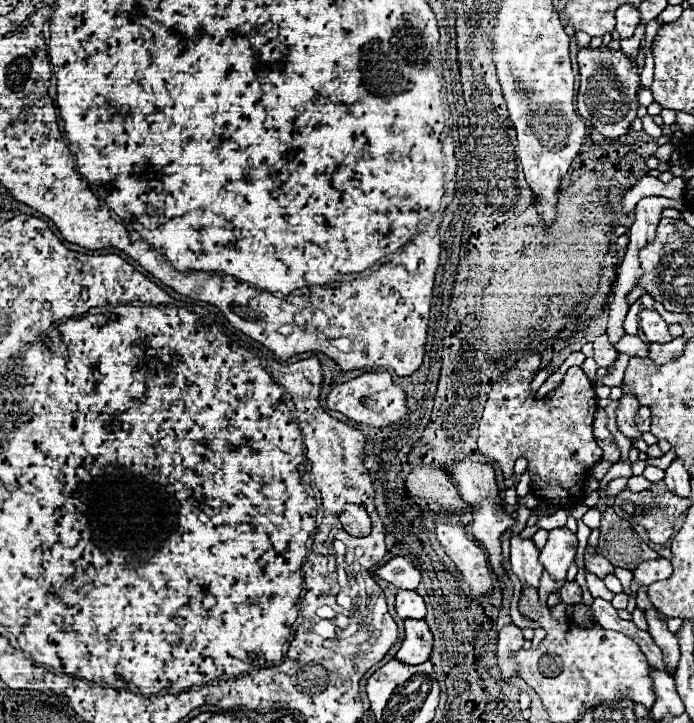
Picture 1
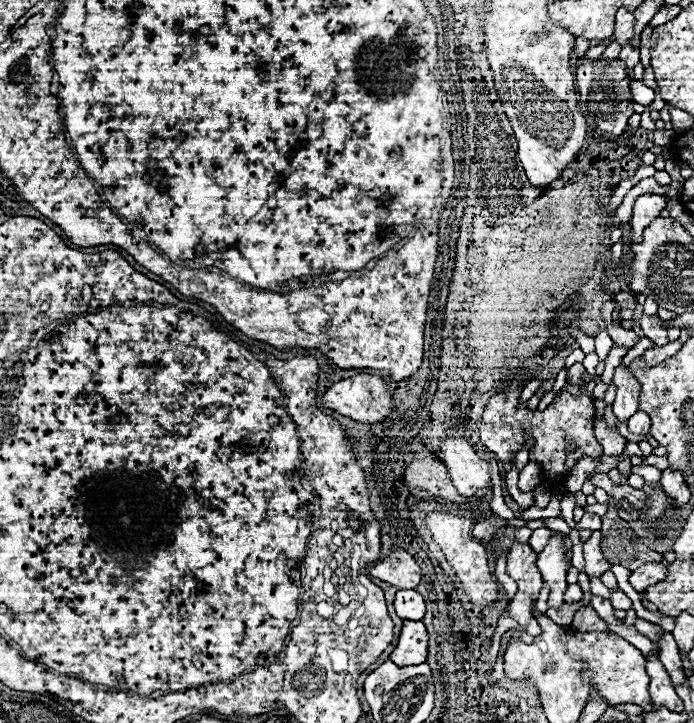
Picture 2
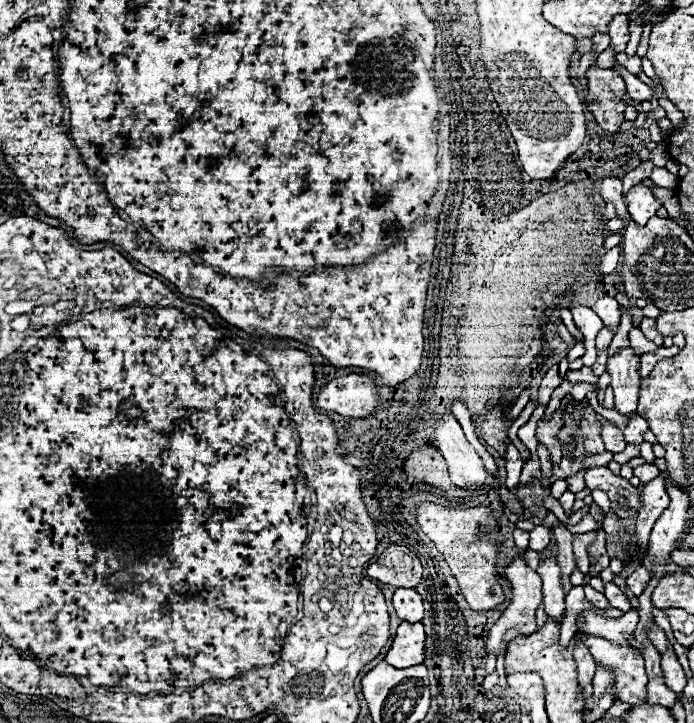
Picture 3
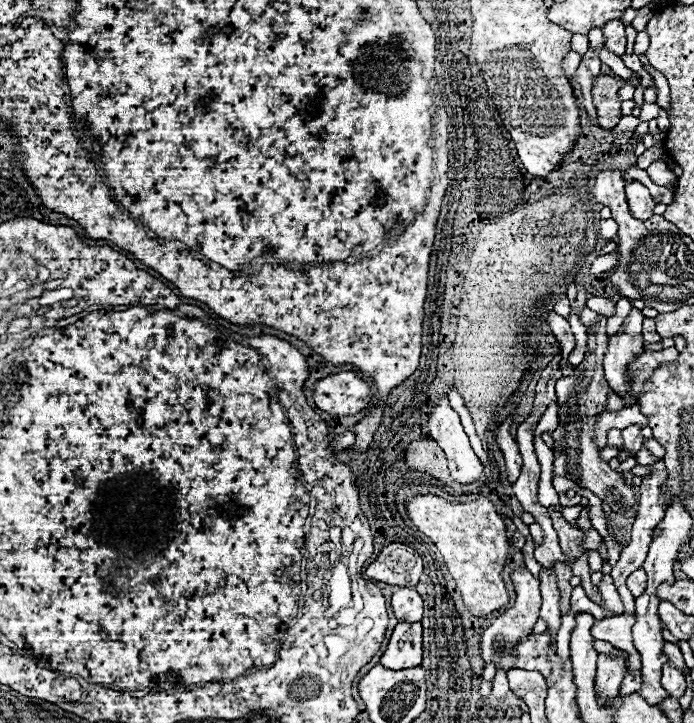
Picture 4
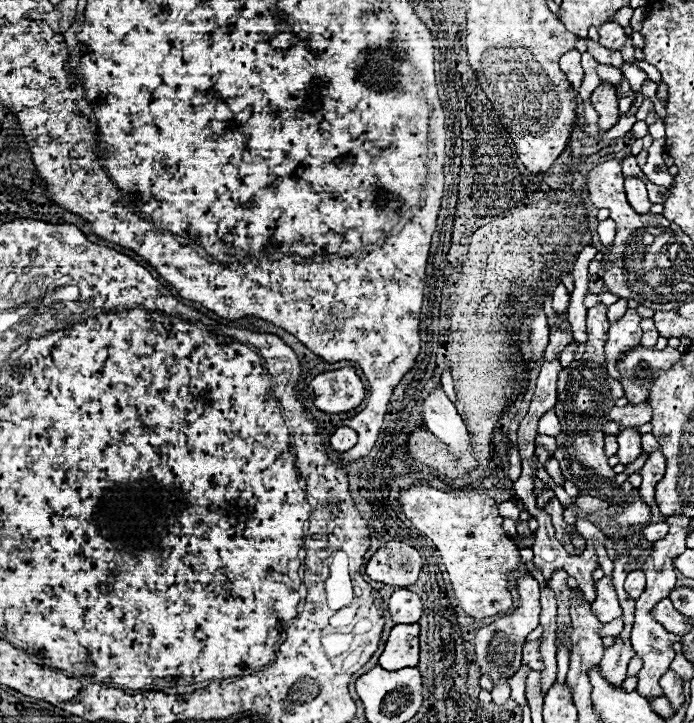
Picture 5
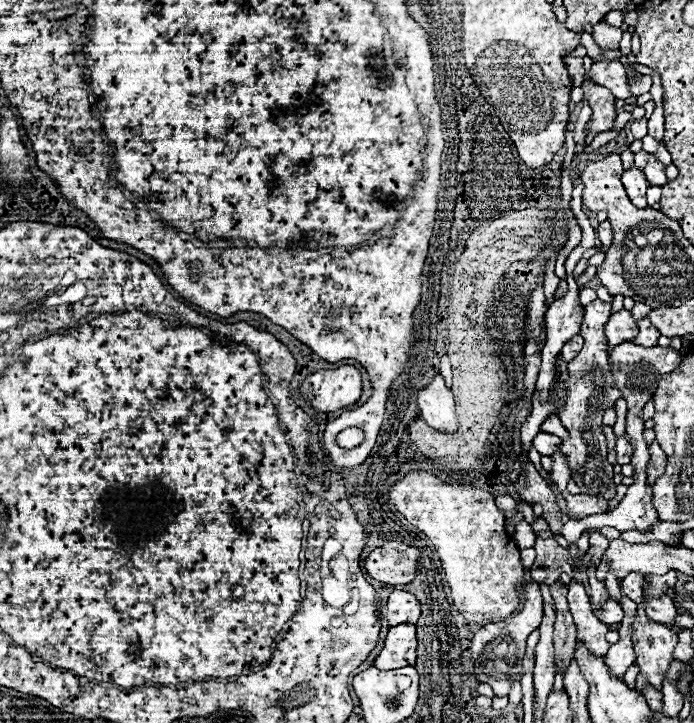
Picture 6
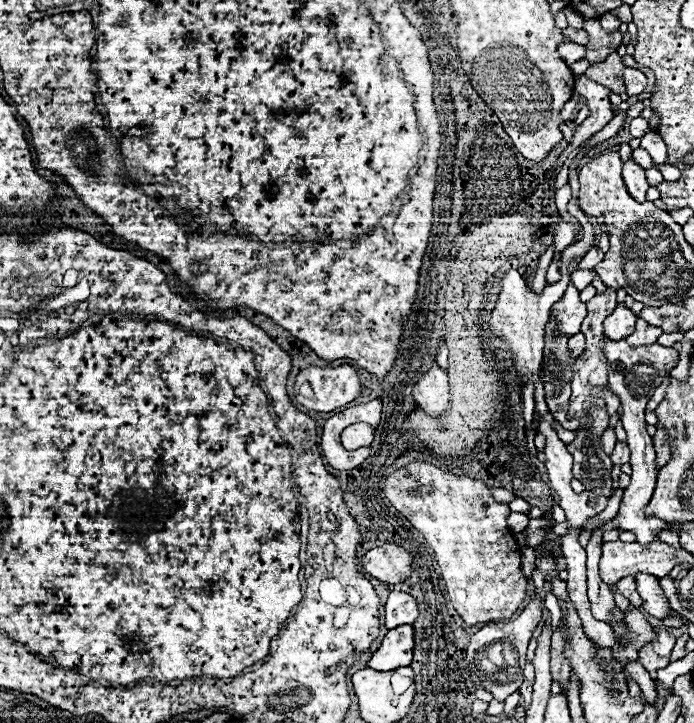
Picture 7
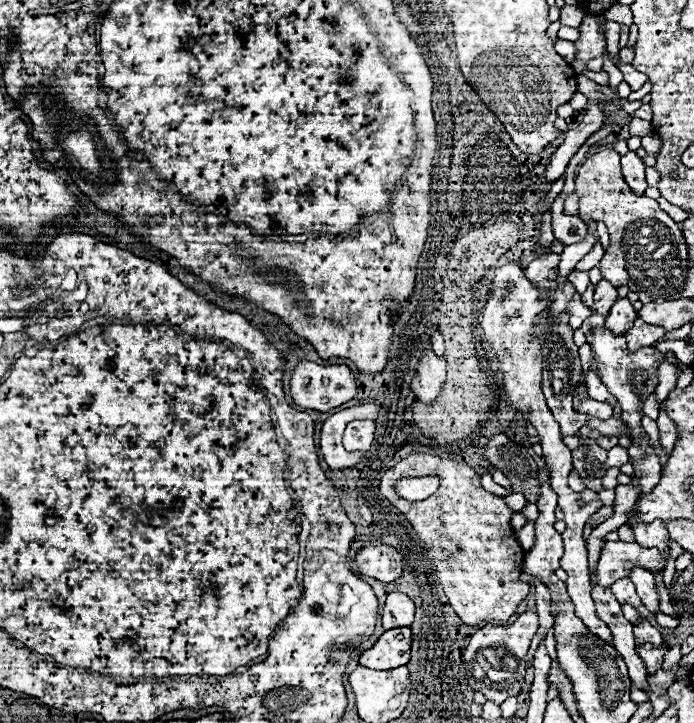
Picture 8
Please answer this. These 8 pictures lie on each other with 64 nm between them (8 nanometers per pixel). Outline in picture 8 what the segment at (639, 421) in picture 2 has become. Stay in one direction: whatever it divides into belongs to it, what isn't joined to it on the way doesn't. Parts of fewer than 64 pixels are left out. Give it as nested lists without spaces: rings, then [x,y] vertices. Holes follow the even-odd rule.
[[[620,444],[618,446],[614,446],[614,448],[610,448],[608,450],[608,468],[620,468],[622,464],[626,464],[630,460],[630,456],[628,456],[628,450],[626,448],[622,448]]]

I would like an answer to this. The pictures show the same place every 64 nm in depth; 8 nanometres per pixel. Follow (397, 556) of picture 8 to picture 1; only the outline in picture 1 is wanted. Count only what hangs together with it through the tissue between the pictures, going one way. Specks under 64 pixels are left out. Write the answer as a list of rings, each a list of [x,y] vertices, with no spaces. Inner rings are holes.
[[[402,556],[390,560],[382,568],[376,570],[376,576],[382,580],[394,584],[396,588],[418,588],[420,584],[420,572]]]

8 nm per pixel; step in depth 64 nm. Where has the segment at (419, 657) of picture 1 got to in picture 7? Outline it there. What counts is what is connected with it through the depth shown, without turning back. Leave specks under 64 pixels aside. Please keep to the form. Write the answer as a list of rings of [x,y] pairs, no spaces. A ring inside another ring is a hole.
[[[410,624],[396,626],[388,630],[382,640],[382,646],[372,654],[368,666],[370,668],[400,668],[412,664],[412,650],[414,650],[414,630]]]

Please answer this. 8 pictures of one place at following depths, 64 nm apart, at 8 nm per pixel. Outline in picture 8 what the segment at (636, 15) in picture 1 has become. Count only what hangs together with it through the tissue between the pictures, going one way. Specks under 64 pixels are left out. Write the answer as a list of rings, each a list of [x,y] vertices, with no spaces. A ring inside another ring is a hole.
[[[586,14],[580,26],[580,40],[574,42],[578,48],[576,60],[584,60],[590,70],[602,68],[602,56],[606,50],[606,38],[600,32],[600,26],[596,22],[596,16]]]

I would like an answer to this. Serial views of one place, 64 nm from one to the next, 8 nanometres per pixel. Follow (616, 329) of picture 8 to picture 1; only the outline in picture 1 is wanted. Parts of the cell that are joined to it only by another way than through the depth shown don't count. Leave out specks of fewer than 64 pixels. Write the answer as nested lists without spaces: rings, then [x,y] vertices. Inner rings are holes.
[[[622,394],[622,398],[618,400],[620,402],[620,406],[618,406],[618,410],[616,410],[616,422],[618,422],[618,428],[620,428],[620,432],[632,442],[632,446],[634,448],[638,448],[640,452],[648,451],[648,444],[640,438],[642,434],[640,434],[640,430],[636,430],[636,408],[640,406],[638,404],[638,400],[634,398],[634,396],[626,396],[626,394]]]

